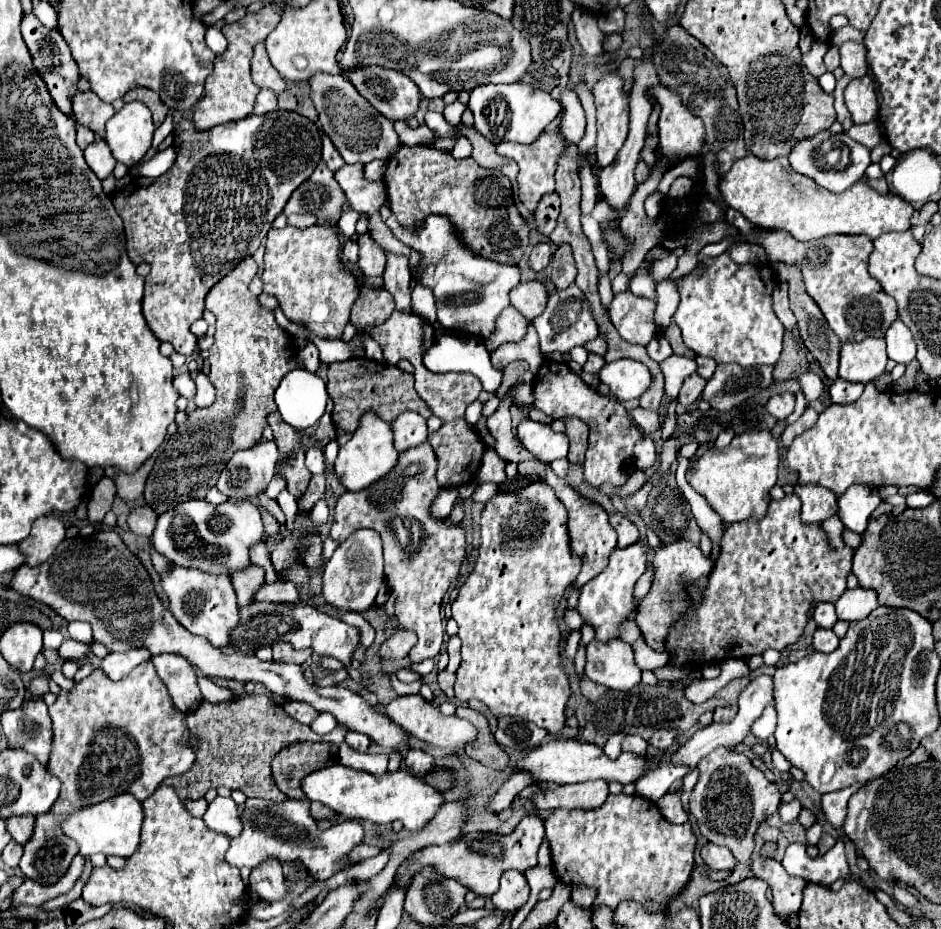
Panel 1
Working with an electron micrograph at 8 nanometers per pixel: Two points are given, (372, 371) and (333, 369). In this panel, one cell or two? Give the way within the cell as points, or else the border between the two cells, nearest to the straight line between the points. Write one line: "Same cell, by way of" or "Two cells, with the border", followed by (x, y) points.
Same cell, by way of (353, 371)

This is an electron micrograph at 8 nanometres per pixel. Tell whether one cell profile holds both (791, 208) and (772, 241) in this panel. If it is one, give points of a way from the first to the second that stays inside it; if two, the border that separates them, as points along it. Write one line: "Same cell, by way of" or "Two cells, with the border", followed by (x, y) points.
Two cells, with the border (729, 208), (741, 212), (756, 228), (769, 231), (785, 231), (785, 233), (790, 233), (797, 241), (812, 241), (824, 238), (824, 236), (839, 235)

